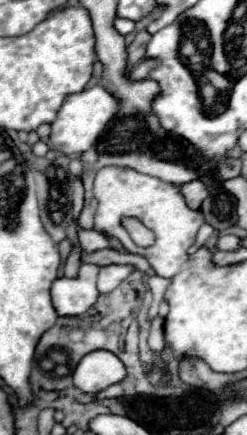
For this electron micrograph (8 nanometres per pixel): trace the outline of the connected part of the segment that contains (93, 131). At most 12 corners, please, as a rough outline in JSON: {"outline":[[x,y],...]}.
{"outline":[[101,85],[69,95],[51,123],[53,149],[81,155],[119,101]]}

